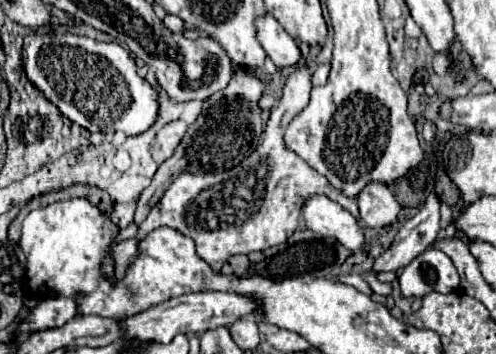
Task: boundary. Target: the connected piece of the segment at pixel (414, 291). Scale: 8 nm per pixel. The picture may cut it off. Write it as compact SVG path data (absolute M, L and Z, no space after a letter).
M436 248L416 256L402 270L398 280L402 294L410 298L422 298L432 290L450 294L460 286L456 266L452 266L452 260L442 250Z

